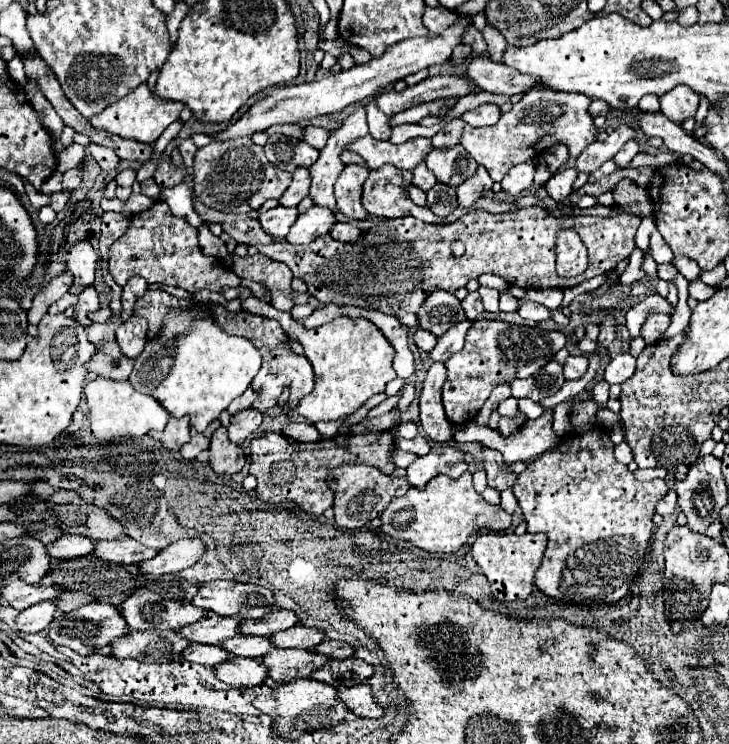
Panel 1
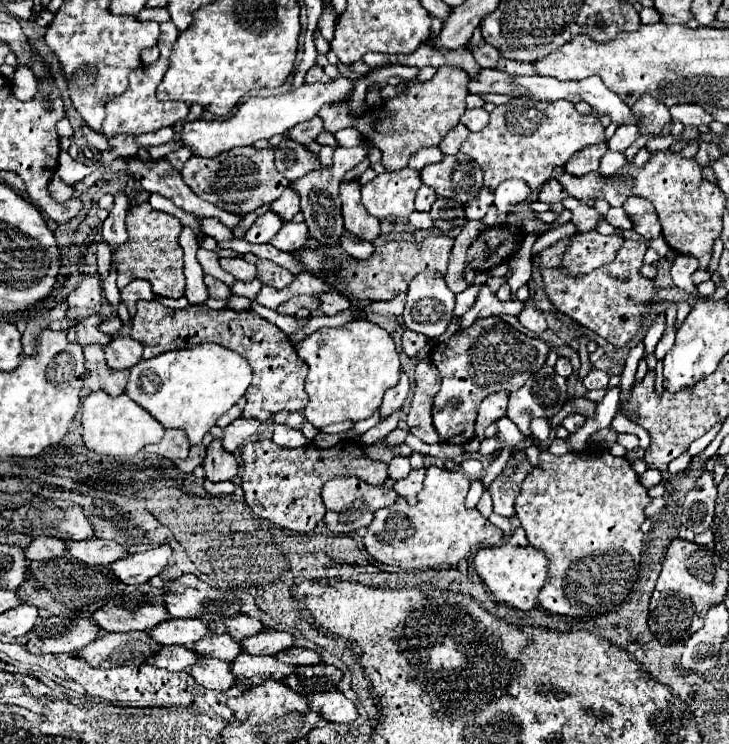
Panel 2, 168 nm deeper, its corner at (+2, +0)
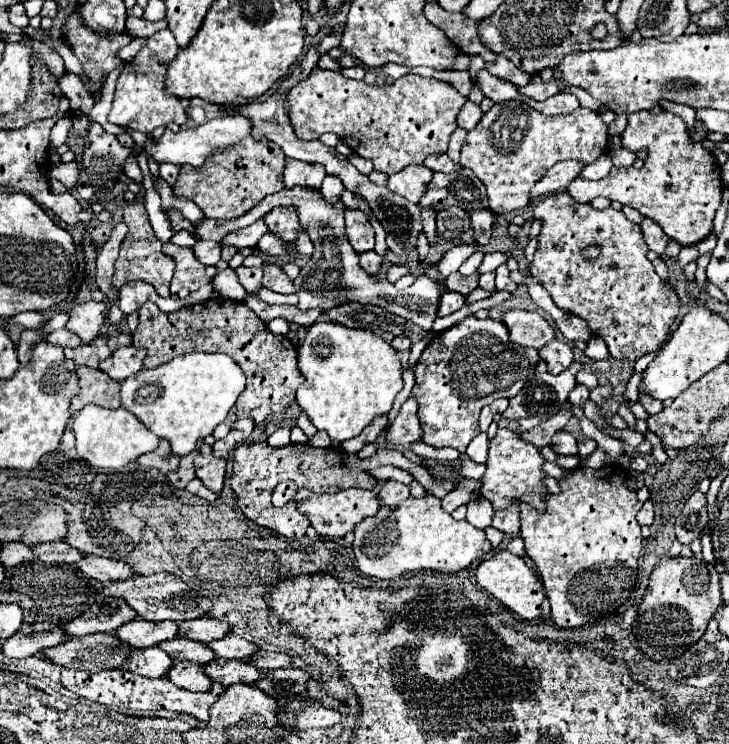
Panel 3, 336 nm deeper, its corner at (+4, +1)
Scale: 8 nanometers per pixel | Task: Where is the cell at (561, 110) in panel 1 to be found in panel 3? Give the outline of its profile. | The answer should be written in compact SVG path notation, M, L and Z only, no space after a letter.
M523 101L495 103L483 119L467 133L461 147L461 165L469 167L487 187L491 211L497 215L523 209L529 205L527 191L551 169L565 159L593 163L609 153L607 125L597 111L579 107L569 115L539 115Z

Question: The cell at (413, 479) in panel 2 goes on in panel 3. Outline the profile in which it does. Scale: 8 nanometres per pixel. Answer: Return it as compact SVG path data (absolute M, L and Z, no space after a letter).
M387 481L381 491L379 491L379 501L381 505L387 505L387 507L397 507L401 501L405 501L409 497L409 487L403 485L403 483L397 483L397 481Z

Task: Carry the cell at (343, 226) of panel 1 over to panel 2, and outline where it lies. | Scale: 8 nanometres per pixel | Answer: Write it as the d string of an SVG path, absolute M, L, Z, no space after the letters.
M345 230L345 232L341 234L341 248L343 248L349 256L359 258L359 260L361 260L361 258L369 258L371 252L373 252L373 244L371 244L371 242L353 236L349 230Z

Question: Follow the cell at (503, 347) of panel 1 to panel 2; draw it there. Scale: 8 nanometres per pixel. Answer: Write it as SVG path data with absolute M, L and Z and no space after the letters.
M497 316L479 318L471 328L435 344L431 362L439 368L443 382L433 400L433 424L441 442L465 444L471 440L481 400L491 392L519 390L545 364L549 350L545 340L527 336Z

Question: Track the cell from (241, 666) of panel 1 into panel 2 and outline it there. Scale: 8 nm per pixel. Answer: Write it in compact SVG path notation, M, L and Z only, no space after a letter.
M203 656L197 660L197 664L193 664L193 670L189 672L195 678L195 682L201 684L203 688L213 688L219 692L229 690L237 682L235 674L231 672L231 664L217 658Z

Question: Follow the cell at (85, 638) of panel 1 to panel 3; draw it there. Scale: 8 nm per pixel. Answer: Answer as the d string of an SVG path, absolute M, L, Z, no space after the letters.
M23 623L21 629L11 635L3 645L1 645L1 653L5 657L31 657L41 653L47 647L55 647L59 643L63 643L67 639L67 635L63 635L59 625L53 623Z

